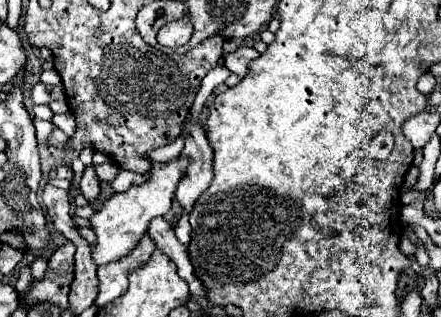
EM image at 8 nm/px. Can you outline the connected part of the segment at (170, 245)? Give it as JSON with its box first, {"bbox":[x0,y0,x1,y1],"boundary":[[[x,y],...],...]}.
{"bbox":[149,218,207,296],"boundary":[[[155,218],[149,224],[149,236],[155,240],[157,248],[167,254],[167,258],[171,258],[171,262],[177,266],[179,276],[189,284],[189,290],[193,296],[207,296],[207,288],[203,286],[203,282],[195,276],[195,270],[191,266],[191,260],[187,256],[187,248],[175,238],[173,228],[165,222],[165,218]]]}

